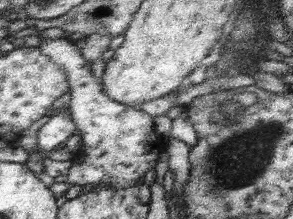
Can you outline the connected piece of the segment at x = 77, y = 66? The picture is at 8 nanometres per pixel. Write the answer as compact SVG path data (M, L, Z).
M42 33L42 41L38 47L67 73L72 85L70 110L81 131L82 141L76 156L85 155L85 159L71 164L65 182L79 186L92 183L94 188L107 186L115 189L143 184L143 175L157 165L159 155L168 148L168 144L164 144L164 139L155 130L153 116L109 97L104 92L102 80L93 75L92 63L87 61L82 49L75 42L71 43L65 36L55 40L47 39L45 33Z

